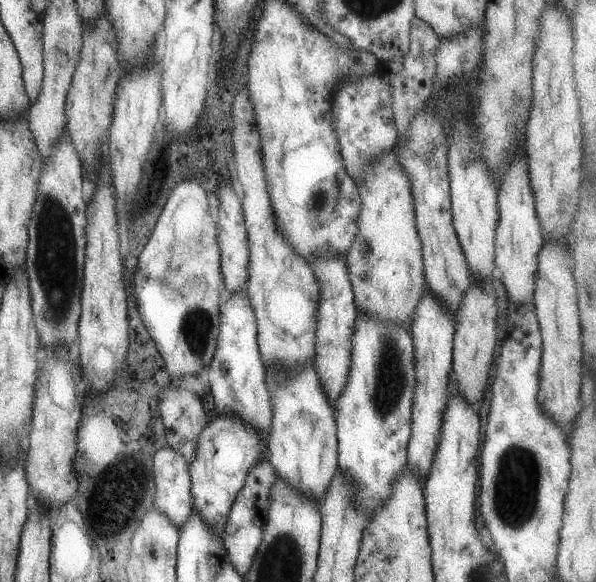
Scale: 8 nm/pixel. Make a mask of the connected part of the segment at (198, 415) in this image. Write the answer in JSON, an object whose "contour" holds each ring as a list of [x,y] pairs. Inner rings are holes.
{"contour":[[[179,387],[161,392],[159,412],[169,448],[173,448],[189,464],[194,457],[198,432],[209,422],[209,406],[194,398],[189,390]]]}

